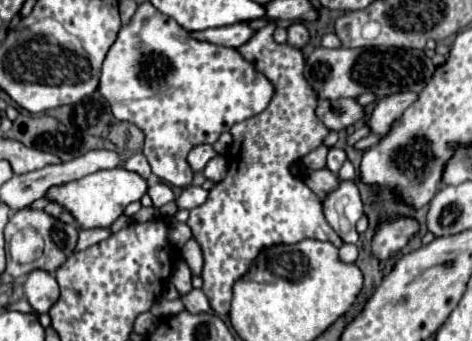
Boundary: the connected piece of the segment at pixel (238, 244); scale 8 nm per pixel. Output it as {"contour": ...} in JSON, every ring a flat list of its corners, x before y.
{"contour":[[275,22,268,23,238,49,244,59,252,61,256,69,274,83,276,95,262,113,236,123,230,129,234,139,228,175,210,189,206,203,192,209,188,219,194,239,204,251,202,291,218,315,230,311,232,285,252,267,252,261,262,247,298,243,306,237,330,241,338,249,344,245,336,231,326,223,318,195,302,181,302,177,292,175,288,169,290,163,320,147,328,129,314,115,318,99,302,75,302,51,288,43,278,45,272,39,276,27]]}

